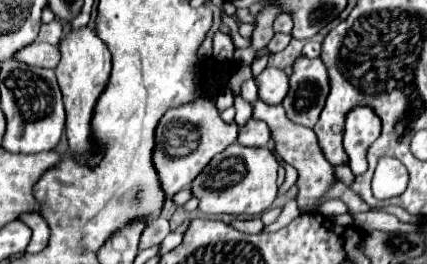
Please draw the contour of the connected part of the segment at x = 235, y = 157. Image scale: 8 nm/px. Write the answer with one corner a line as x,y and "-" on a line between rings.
233,143
207,163
207,167
193,179
189,189
191,195
199,199
199,211
205,215
259,215
271,207
277,195
277,169
279,163
265,147
243,147
239,143

